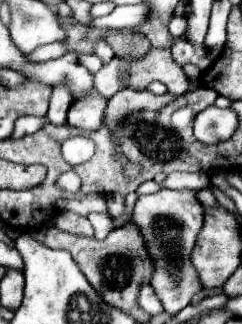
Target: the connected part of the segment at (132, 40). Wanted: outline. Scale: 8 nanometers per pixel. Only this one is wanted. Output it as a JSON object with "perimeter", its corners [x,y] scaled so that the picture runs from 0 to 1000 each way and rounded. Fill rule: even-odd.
{"perimeter":[[[438,93],[430,123],[463,142],[471,167],[488,179],[529,173],[529,160],[554,164],[554,173],[595,173],[612,160],[612,148],[628,148],[628,136],[612,130],[612,117],[579,99],[554,93]]]}

